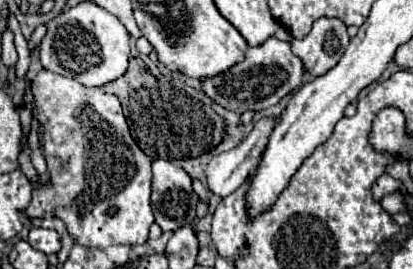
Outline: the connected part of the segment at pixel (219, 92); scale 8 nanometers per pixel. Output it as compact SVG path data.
M268 38L260 46L250 46L246 50L246 58L232 66L230 70L216 74L212 78L202 80L202 92L226 110L242 114L246 110L264 110L278 104L288 92L302 84L304 66L302 60L296 58L290 50L290 42L282 42L278 38Z

